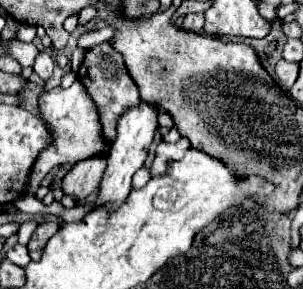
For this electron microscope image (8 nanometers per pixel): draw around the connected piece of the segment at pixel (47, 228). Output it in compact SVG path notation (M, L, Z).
M46 221L44 225L38 225L38 229L34 231L34 235L32 235L30 243L28 243L28 251L30 251L32 261L38 261L38 259L40 259L44 247L46 247L46 243L48 243L48 239L50 239L58 229L60 229L60 225L54 223L54 221Z

